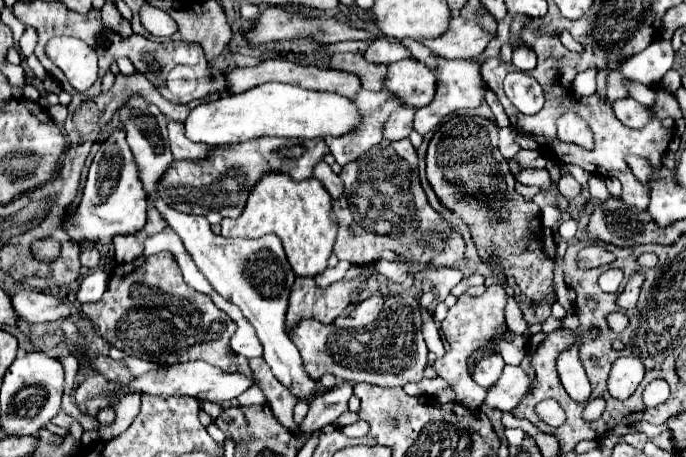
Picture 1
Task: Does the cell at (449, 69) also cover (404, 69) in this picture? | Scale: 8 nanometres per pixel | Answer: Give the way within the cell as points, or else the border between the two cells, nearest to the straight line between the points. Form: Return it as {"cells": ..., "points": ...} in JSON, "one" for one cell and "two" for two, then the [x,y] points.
{"cells":"two","points":[[411,57],[416,58],[427,68],[430,68],[436,76],[436,92],[433,101],[427,104],[427,106],[423,106],[423,108],[416,109]]}

